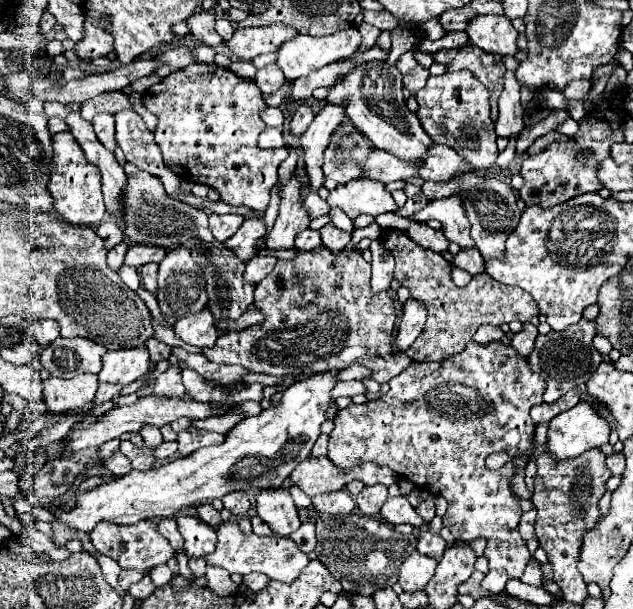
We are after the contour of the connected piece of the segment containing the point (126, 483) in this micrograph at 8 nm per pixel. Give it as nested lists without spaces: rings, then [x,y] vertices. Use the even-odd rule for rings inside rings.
[[[327,370],[289,386],[277,406],[265,408],[259,416],[243,418],[235,428],[231,428],[221,446],[201,448],[191,456],[161,466],[159,470],[131,470],[123,478],[79,494],[73,508],[65,512],[53,510],[51,542],[65,548],[69,540],[77,538],[77,532],[89,534],[99,522],[131,526],[141,520],[175,516],[197,502],[223,498],[233,490],[241,490],[253,498],[257,490],[279,488],[293,468],[301,460],[309,458],[311,448],[321,434],[321,424],[327,420],[327,410],[335,402],[331,390],[339,382],[337,374],[339,370]]]

